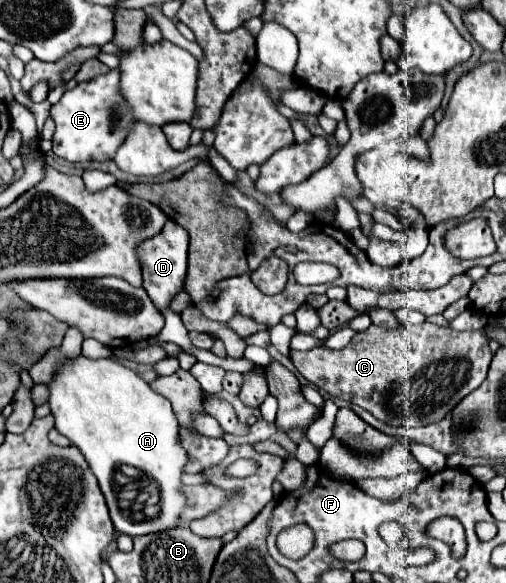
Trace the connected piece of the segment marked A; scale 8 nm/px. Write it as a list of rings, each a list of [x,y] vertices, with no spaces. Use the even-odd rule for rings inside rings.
[[[83,354],[63,360],[47,388],[55,428],[59,434],[67,436],[89,462],[89,468],[99,480],[101,492],[107,500],[114,528],[129,536],[141,536],[181,524],[179,514],[185,504],[185,496],[179,488],[183,486],[183,466],[189,458],[179,442],[179,422],[167,398],[153,392],[141,376],[115,358],[91,360]],[[123,464],[133,466],[155,480],[161,496],[159,514],[155,518],[137,522],[135,518],[123,515],[113,482],[115,472]]]

